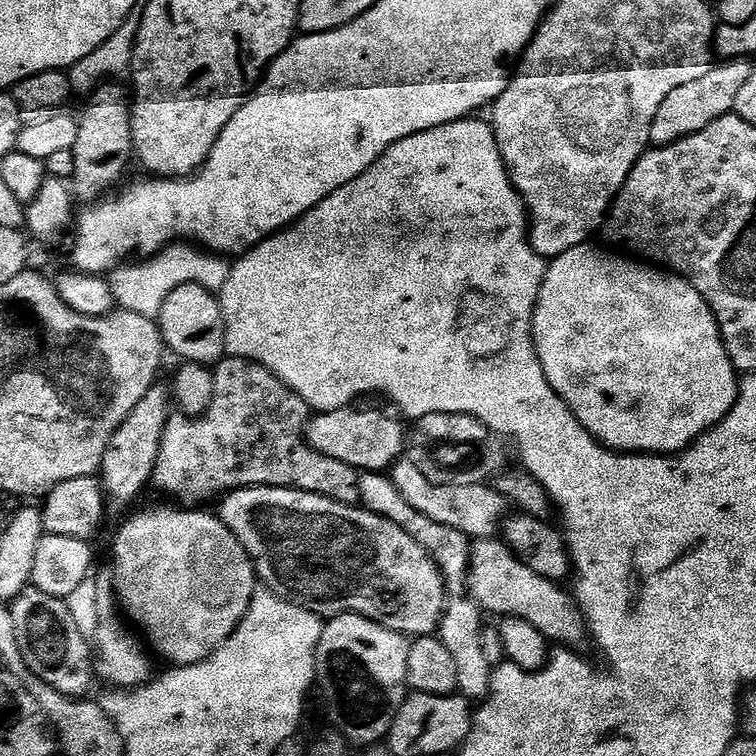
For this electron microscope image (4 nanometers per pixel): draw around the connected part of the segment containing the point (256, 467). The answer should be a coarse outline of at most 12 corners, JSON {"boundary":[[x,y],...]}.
{"boundary":[[215,365],[207,418],[169,415],[154,484],[192,506],[238,488],[360,504],[268,368]]}

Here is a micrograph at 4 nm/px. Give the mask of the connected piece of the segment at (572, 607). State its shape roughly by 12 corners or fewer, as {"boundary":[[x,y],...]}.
{"boundary":[[500,538],[472,544],[472,599],[556,646],[586,640],[575,599]]}

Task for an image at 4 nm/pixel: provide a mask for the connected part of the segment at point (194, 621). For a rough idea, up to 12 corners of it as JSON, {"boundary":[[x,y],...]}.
{"boundary":[[148,508],[116,536],[119,611],[181,668],[258,591],[219,515]]}

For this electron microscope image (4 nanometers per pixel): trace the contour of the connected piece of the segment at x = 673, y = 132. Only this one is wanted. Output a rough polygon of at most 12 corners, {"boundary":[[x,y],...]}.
{"boundary":[[728,58],[664,93],[653,145],[735,109],[749,61]]}

